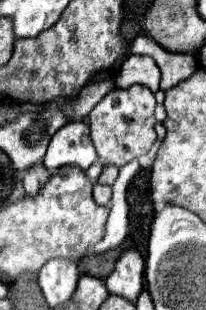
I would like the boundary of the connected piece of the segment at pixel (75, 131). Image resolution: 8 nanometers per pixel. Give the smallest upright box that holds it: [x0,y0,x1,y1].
[44,121,98,171]

